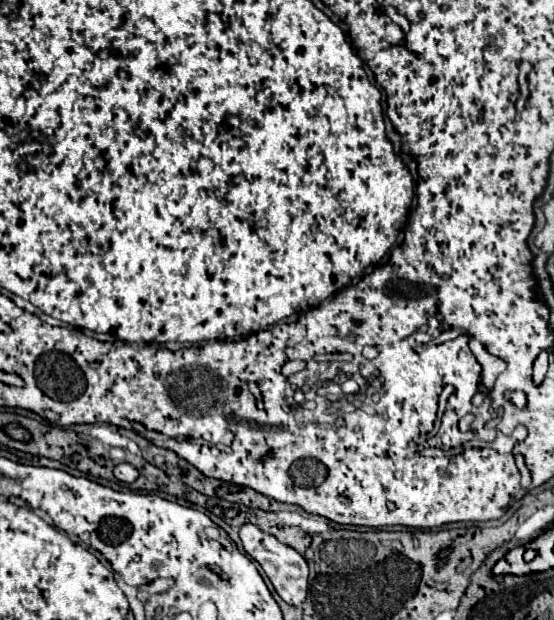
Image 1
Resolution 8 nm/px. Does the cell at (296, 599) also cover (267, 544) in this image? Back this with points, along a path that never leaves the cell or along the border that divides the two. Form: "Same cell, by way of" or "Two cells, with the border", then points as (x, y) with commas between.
Same cell, by way of (291, 588), (282, 554)

